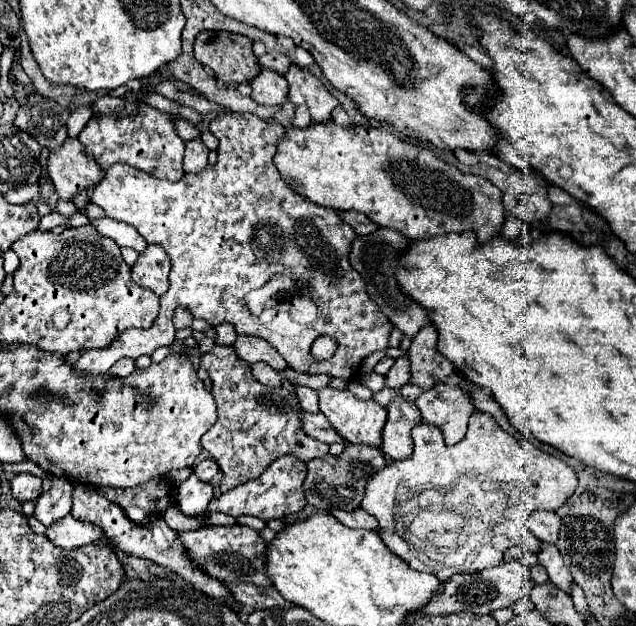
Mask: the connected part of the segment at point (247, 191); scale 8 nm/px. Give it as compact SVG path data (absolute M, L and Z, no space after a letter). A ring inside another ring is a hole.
M223 111L211 121L209 129L219 139L219 157L213 167L207 165L207 169L201 173L189 173L181 181L169 183L155 179L135 167L117 163L111 165L105 179L91 193L91 201L99 205L107 217L133 225L149 245L161 245L165 249L171 259L171 287L165 295L161 295L161 311L151 329L129 329L121 333L117 341L113 341L113 345L109 345L107 349L85 351L73 365L73 369L77 369L81 375L97 377L123 357L137 359L141 355L151 355L159 347L169 347L175 339L175 333L171 333L173 311L175 307L185 307L191 311L193 317L207 321L211 327L231 323L237 335L255 335L265 339L297 373L325 373L331 377L353 379L359 373L365 357L389 345L389 335L393 331L391 321L387 321L387 317L369 299L361 275L349 265L349 249L353 239L357 237L355 231L337 217L337 211L313 205L285 185L273 163L273 155L277 151L275 143L285 135L283 125L269 125L267 121L251 113ZM277 265L283 269L285 275L301 281L307 289L307 295L317 303L319 315L313 323L299 325L295 321L275 321L271 325L263 325L243 303L243 297L249 291L263 287L277 273ZM321 335L335 337L339 345L331 359L317 363L311 357L311 345Z

